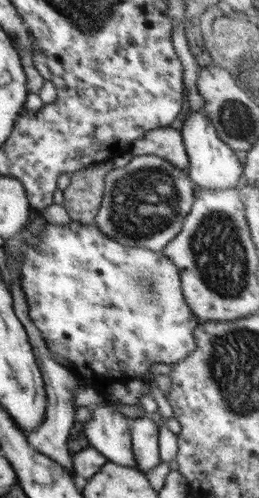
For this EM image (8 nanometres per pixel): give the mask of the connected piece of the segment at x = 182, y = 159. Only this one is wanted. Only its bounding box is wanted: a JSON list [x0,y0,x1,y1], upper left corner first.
[130,126,189,171]

